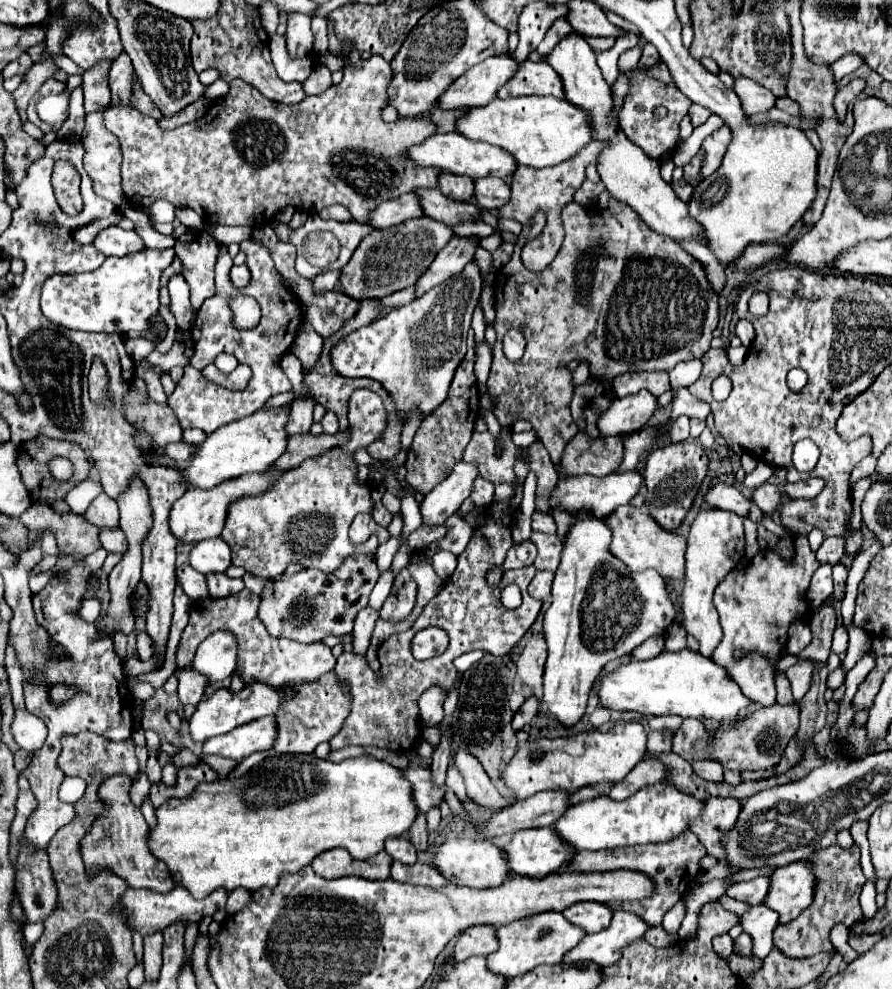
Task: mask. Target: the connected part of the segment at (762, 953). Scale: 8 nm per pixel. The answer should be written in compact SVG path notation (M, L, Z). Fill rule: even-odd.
M755 905L741 915L741 925L753 939L753 959L763 959L773 949L771 937L777 927L777 919L779 917L775 917L775 913L771 913L771 909L767 909L765 905Z

